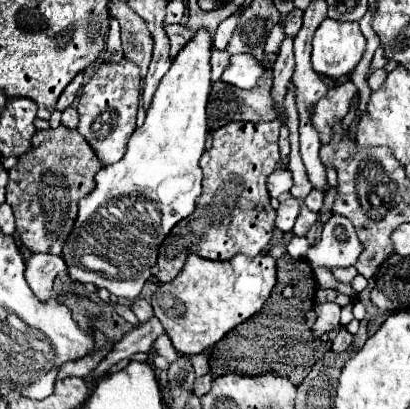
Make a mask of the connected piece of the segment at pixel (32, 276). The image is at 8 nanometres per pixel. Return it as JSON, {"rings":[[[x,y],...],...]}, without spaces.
{"rings":[[[35,253],[25,261],[25,279],[29,283],[29,287],[33,289],[33,293],[45,301],[51,297],[51,287],[55,277],[65,271],[65,261],[57,255],[43,255],[43,253]]]}

